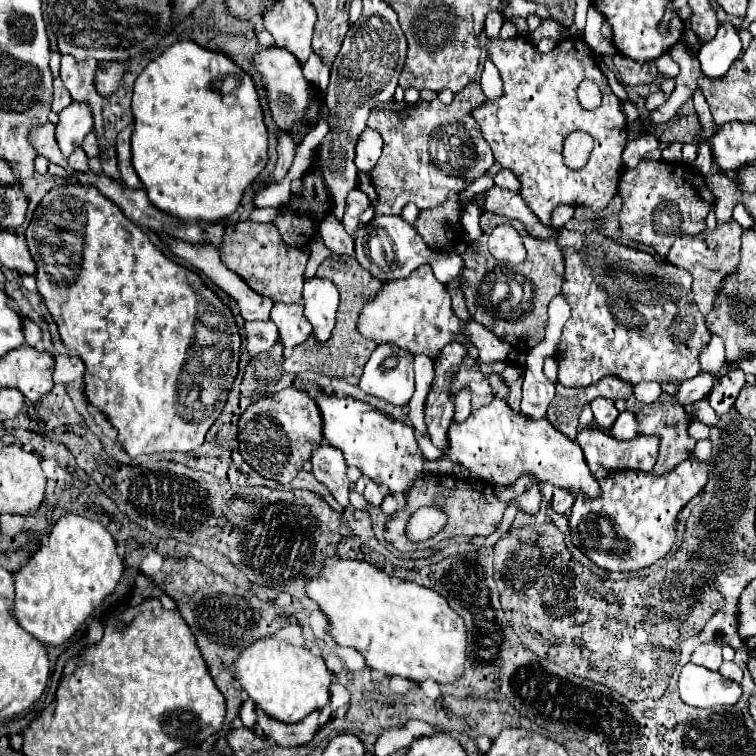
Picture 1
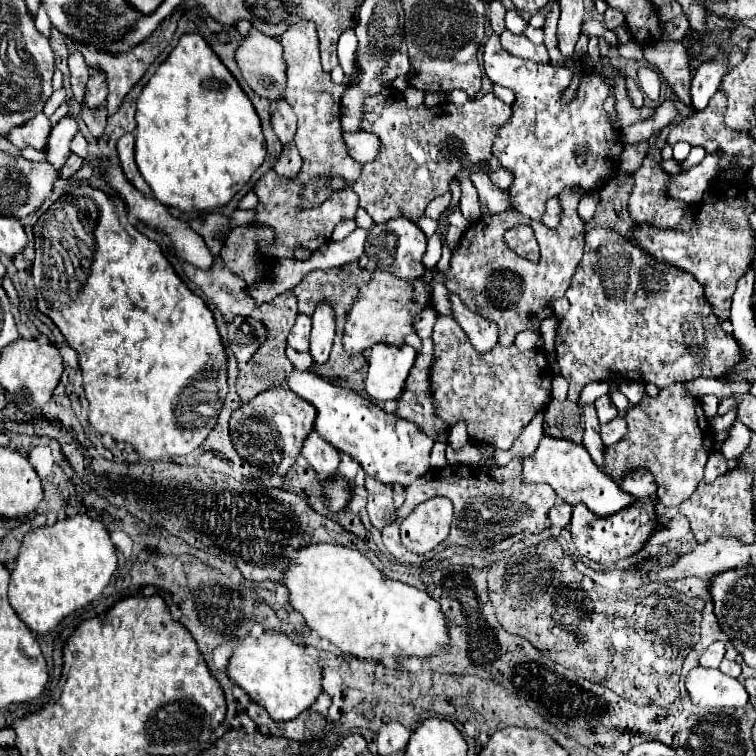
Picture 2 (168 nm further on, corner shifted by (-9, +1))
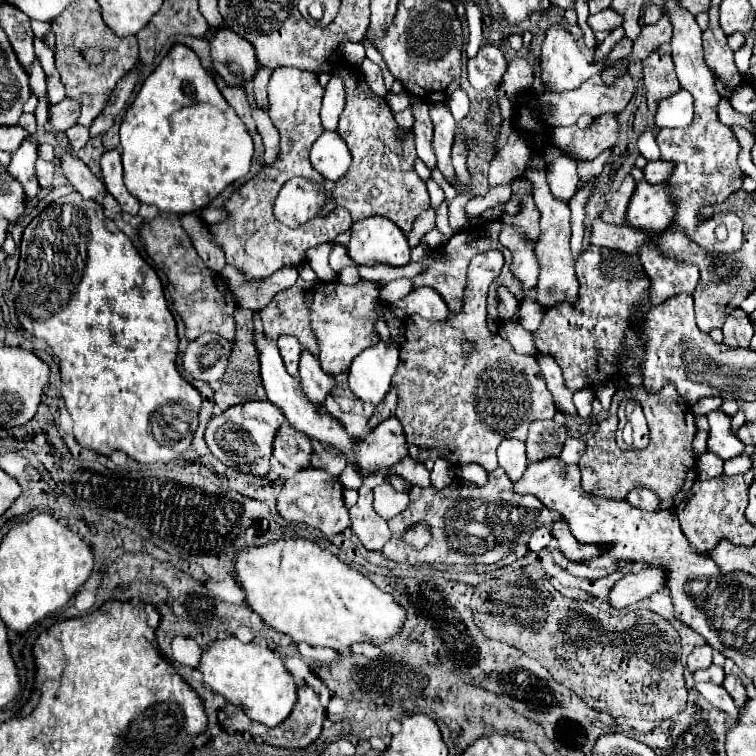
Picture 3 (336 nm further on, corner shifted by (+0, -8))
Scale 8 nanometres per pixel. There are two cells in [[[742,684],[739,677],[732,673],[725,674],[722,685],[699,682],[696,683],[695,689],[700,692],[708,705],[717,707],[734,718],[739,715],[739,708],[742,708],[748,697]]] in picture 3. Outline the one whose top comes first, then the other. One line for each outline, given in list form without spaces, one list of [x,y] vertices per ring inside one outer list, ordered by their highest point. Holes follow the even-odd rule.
[[[725,674],[722,687],[724,687],[725,691],[728,691],[730,697],[732,697],[734,704],[738,708],[742,708],[744,703],[746,703],[748,695],[746,694],[747,691],[742,685],[742,681],[736,674]]]
[[[699,682],[696,683],[695,689],[700,692],[700,695],[708,705],[721,709],[728,713],[728,715],[732,715],[733,718],[739,715],[739,708],[734,704],[728,691],[725,691],[721,685],[710,682]]]

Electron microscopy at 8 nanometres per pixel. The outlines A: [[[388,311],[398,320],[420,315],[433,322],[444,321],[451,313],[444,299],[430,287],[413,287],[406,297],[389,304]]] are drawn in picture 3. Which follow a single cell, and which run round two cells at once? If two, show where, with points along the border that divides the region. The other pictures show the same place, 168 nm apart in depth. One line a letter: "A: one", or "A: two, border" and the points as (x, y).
A: one

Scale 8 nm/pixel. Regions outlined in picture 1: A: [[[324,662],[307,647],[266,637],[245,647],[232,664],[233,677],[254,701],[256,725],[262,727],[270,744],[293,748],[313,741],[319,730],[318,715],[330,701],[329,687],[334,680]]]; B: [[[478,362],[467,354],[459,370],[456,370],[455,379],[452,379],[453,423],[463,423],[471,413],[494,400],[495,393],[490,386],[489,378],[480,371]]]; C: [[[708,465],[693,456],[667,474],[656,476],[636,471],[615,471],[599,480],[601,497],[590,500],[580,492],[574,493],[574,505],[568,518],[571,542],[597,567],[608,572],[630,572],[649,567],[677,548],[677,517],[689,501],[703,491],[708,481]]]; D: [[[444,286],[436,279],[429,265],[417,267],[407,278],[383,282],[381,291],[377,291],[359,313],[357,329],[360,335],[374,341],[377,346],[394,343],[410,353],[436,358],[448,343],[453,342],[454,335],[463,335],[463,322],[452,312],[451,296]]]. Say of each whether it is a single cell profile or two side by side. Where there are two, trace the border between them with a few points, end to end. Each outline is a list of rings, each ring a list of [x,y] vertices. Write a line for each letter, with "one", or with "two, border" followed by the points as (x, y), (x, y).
A: two, border (255, 706), (258, 705), (273, 718), (289, 723), (297, 722), (312, 711), (319, 710)
B: two, border (453, 399), (460, 390), (466, 387), (470, 392), (470, 410), (472, 412)
C: one
D: one

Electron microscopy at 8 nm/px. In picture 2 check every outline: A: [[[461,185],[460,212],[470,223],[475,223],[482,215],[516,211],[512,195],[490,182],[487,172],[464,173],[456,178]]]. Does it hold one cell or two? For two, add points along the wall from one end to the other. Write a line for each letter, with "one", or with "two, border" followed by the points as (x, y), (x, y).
A: two, border (470, 175), (469, 179), (477, 192), (479, 208), (482, 214)

